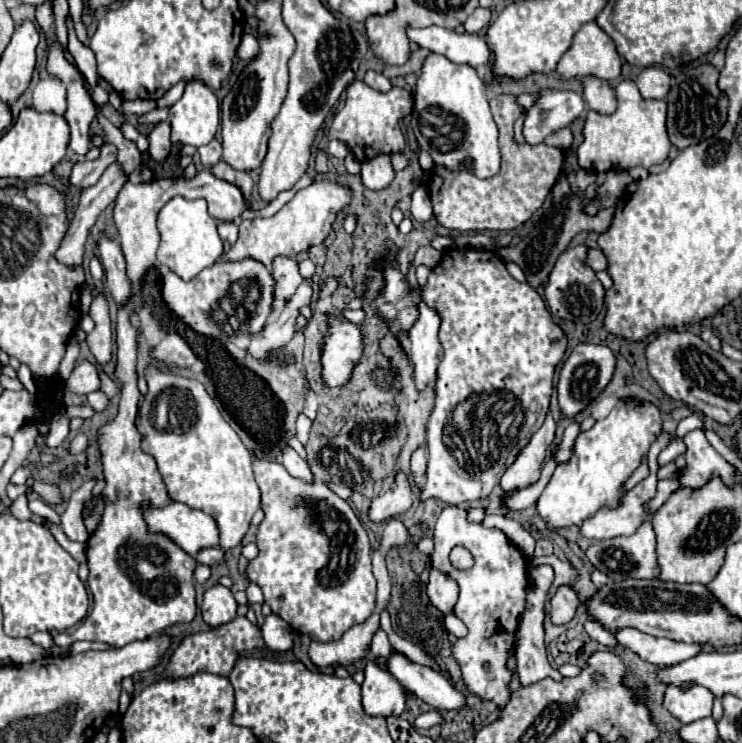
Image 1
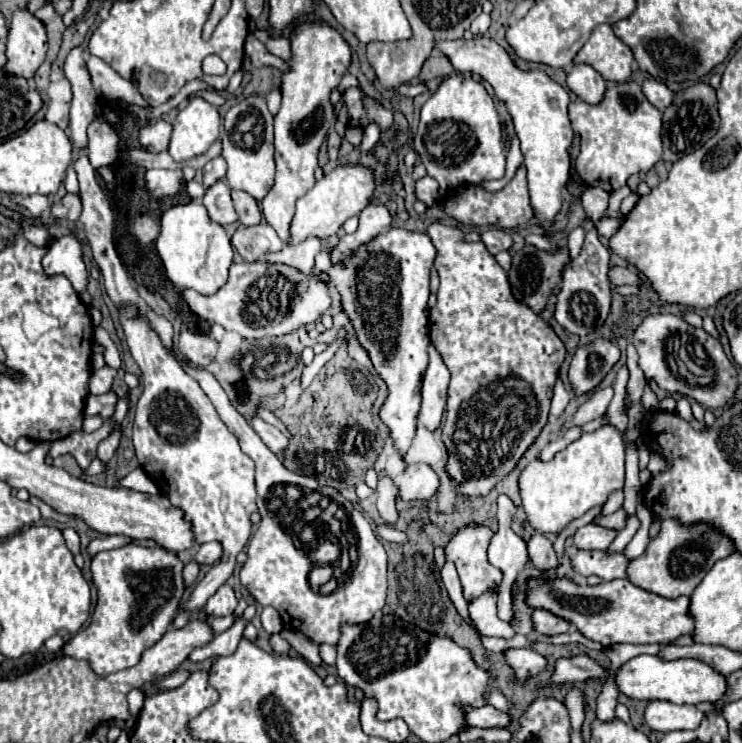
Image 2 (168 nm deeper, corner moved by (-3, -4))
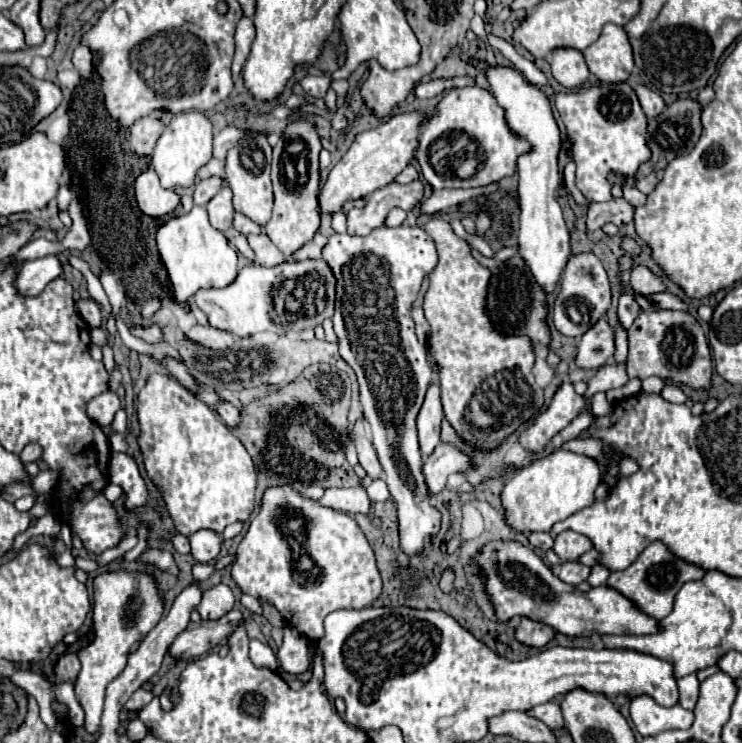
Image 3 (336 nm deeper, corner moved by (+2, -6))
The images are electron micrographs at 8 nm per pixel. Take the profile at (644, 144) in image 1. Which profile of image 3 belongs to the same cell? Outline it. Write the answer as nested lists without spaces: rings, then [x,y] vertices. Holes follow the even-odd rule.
[[[600,84],[580,92],[558,94],[554,100],[558,116],[566,126],[568,136],[574,142],[576,162],[576,186],[590,202],[612,200],[612,184],[608,176],[622,174],[634,176],[638,166],[650,160],[650,148],[646,144],[648,120],[642,112],[636,92],[626,84]]]

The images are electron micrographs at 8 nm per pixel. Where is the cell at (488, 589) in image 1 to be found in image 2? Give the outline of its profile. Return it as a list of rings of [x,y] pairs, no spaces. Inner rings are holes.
[[[473,524],[473,526],[465,526],[465,528],[457,530],[453,534],[451,542],[445,546],[447,560],[451,560],[457,568],[465,600],[475,600],[477,596],[481,596],[487,590],[497,590],[501,584],[501,578],[503,578],[501,570],[487,562],[487,546],[489,546],[491,536],[493,536],[493,530],[489,530],[487,526],[481,526],[481,524]]]

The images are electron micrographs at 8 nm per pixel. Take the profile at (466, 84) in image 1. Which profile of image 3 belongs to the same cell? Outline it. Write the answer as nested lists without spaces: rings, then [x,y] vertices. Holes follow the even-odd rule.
[[[478,86],[472,88],[454,88],[450,90],[440,104],[436,106],[434,116],[422,126],[416,160],[420,164],[420,172],[432,188],[472,188],[472,186],[486,186],[490,182],[498,182],[516,170],[516,158],[522,152],[528,152],[530,144],[510,132],[504,112],[494,100],[494,96]]]

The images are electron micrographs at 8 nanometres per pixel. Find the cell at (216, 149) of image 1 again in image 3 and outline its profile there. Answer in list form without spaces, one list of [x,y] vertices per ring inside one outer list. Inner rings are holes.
[[[210,176],[206,180],[196,182],[196,186],[194,186],[194,204],[204,206],[210,198],[214,198],[218,194],[220,188],[222,188],[222,178],[218,178],[218,176]]]

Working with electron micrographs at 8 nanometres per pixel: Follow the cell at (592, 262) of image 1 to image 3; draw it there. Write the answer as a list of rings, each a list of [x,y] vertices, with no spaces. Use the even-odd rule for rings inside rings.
[[[636,264],[630,272],[630,286],[640,296],[648,296],[648,294],[664,290],[662,280],[658,276],[654,276],[646,266],[640,266],[640,264]]]

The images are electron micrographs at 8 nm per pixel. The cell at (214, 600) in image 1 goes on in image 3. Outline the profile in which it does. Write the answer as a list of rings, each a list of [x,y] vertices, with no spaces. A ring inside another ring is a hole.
[[[218,584],[204,592],[198,612],[200,612],[202,620],[218,620],[224,614],[228,614],[232,610],[232,606],[234,606],[232,590],[226,584]]]

